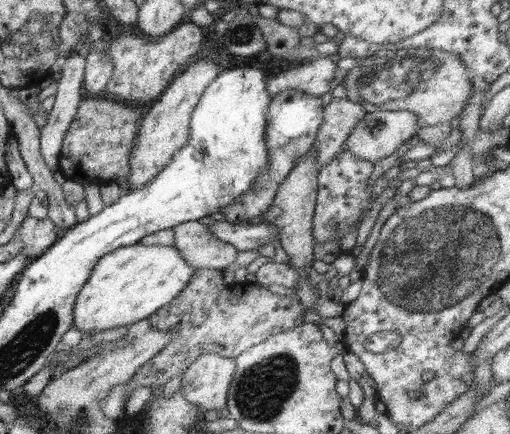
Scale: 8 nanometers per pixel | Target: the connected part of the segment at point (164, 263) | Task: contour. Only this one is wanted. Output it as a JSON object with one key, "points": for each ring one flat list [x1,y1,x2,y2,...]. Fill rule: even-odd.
{"points":[[136,243,119,247,95,264,87,283,77,294,72,325,82,334,93,335,147,319,183,291,194,271,173,245]]}

